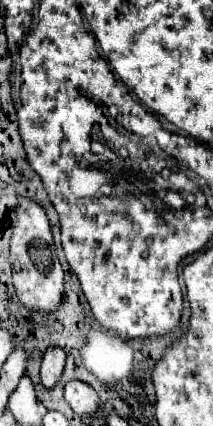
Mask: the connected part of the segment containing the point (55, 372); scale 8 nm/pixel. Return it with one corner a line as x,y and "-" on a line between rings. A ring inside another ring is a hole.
49,347
45,351
43,363
41,363
41,383
45,387
53,387
63,373
65,367
65,353
59,347

